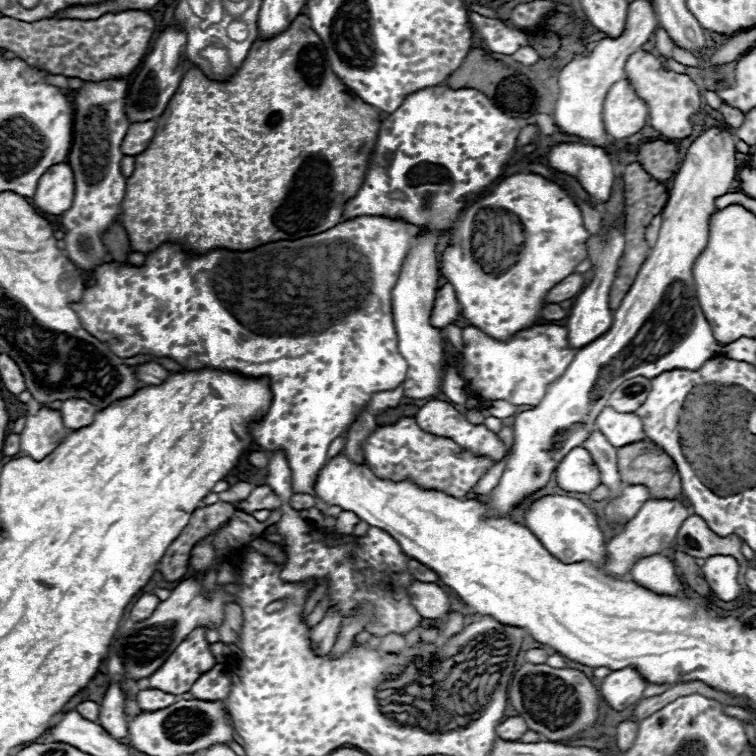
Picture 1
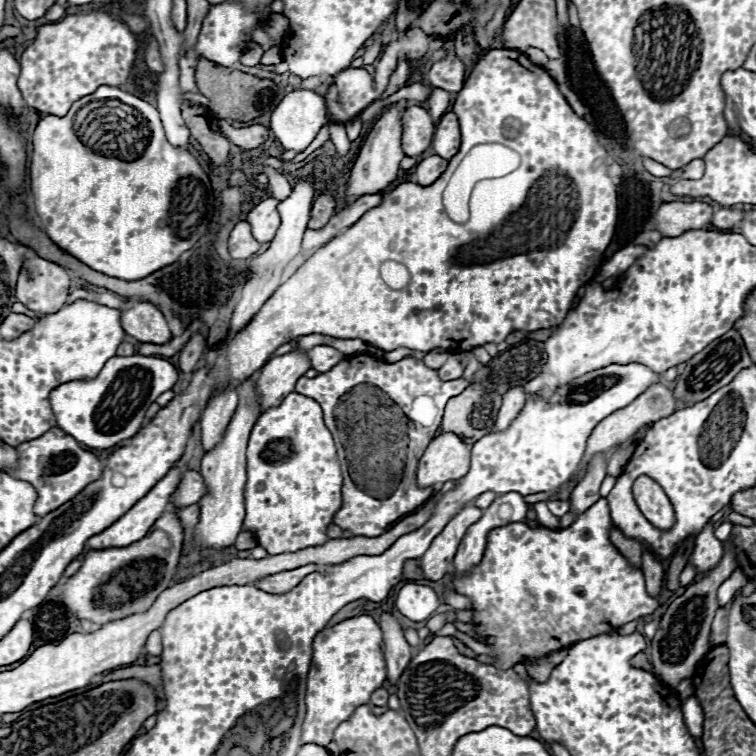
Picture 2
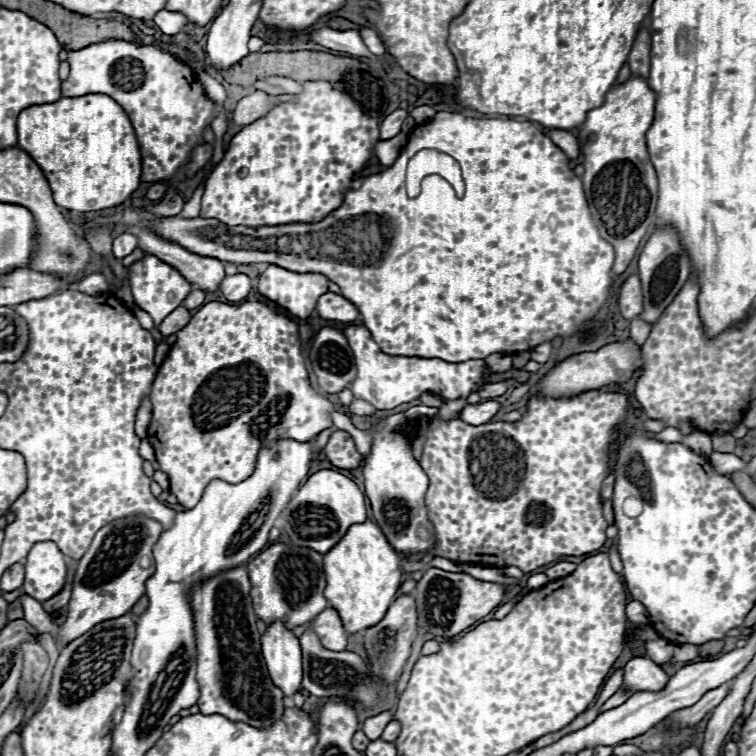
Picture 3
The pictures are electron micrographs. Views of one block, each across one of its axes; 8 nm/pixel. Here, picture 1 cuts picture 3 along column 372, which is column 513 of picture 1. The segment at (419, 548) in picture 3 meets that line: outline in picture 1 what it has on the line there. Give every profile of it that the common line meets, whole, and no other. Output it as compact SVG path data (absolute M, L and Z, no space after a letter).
M712 126L702 136L694 140L694 144L688 148L680 170L676 172L674 186L670 190L670 198L662 210L662 228L658 234L656 246L650 250L650 256L638 270L638 276L634 284L630 286L628 294L624 296L618 310L612 312L612 326L606 334L584 346L576 352L572 364L564 370L560 378L556 378L546 394L544 400L526 412L516 414L514 420L514 442L510 446L510 452L506 456L506 468L498 482L498 486L490 492L488 498L488 514L486 516L512 516L514 510L530 498L534 492L542 490L550 478L560 460L576 446L582 446L582 442L596 430L596 416L606 408L606 402L610 394L624 382L636 376L656 378L662 372L668 370L696 370L712 356L722 354L722 346L712 336L712 328L706 322L694 290L694 278L692 278L692 266L698 254L708 244L708 220L716 212L714 200L730 190L730 184L736 176L736 130L728 126Z

